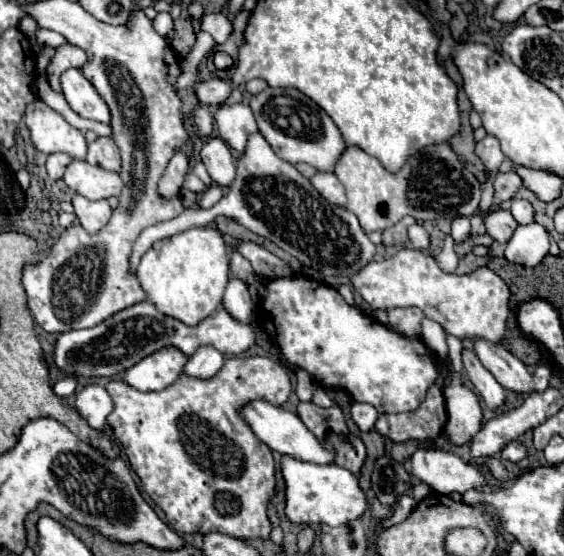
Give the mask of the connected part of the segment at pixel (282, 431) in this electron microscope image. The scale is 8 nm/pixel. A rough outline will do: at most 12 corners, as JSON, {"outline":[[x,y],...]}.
{"outline":[[265,400],[241,416],[271,450],[333,464],[301,418]]}

